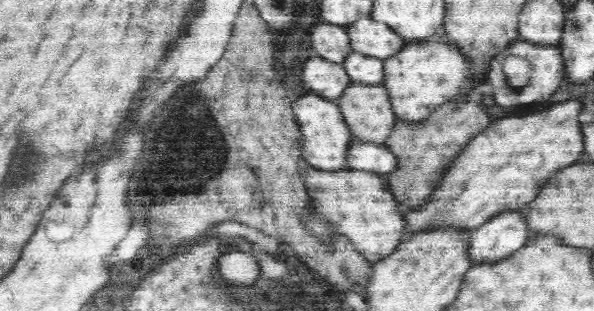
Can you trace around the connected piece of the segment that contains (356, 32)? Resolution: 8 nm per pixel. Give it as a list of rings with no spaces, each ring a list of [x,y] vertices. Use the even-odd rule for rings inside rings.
[[[368,16],[350,22],[345,26],[345,31],[348,33],[352,51],[380,60],[386,60],[393,54],[400,53],[400,49],[408,45],[408,42],[397,36],[388,25],[374,21]]]

